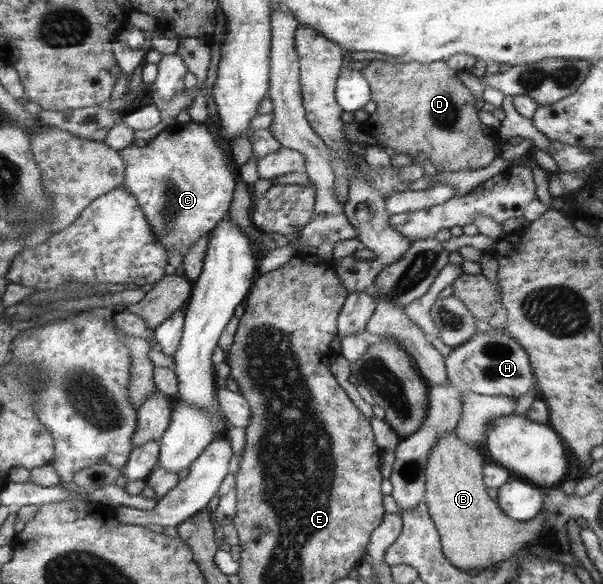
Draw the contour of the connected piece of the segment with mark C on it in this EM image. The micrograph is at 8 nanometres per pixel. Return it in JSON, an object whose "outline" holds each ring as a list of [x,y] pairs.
{"outline":[[[175,122],[143,147],[130,144],[117,153],[124,160],[124,182],[120,186],[136,198],[167,256],[172,250],[183,256],[189,245],[226,216],[235,188],[235,167],[203,123]]]}

